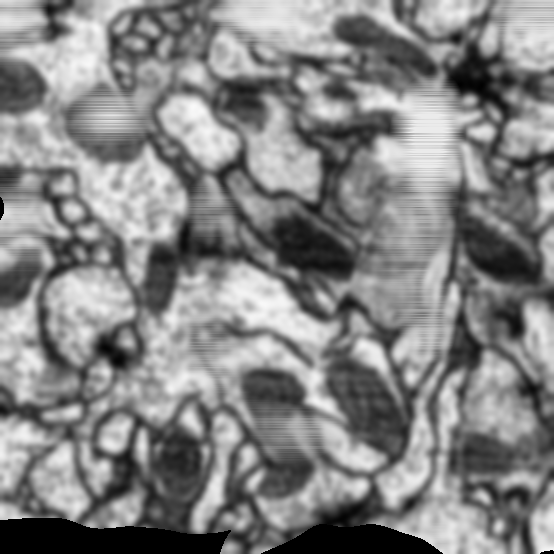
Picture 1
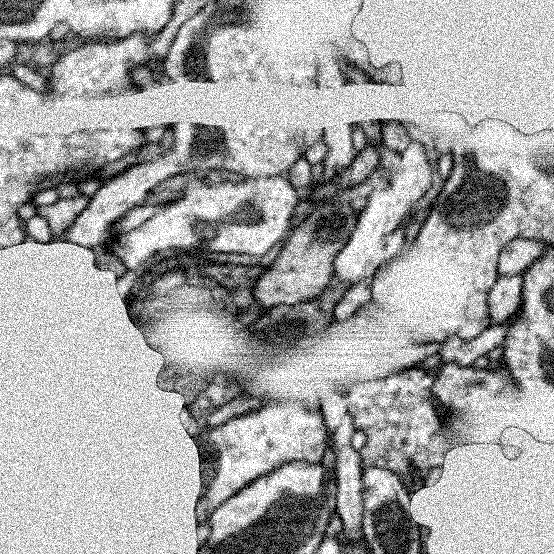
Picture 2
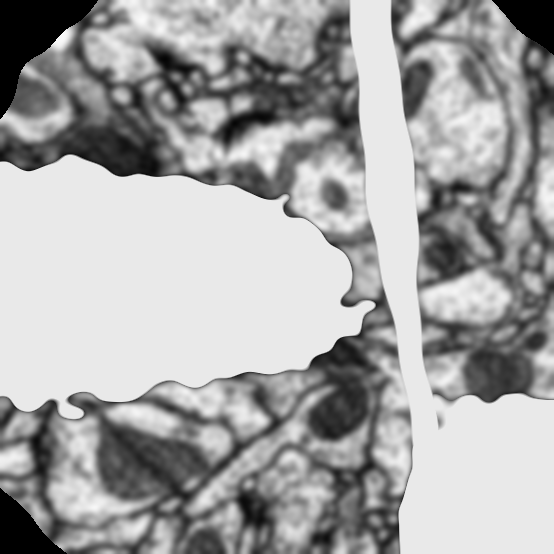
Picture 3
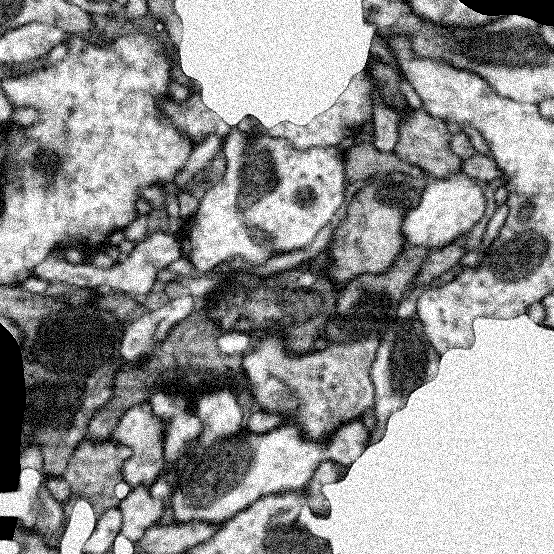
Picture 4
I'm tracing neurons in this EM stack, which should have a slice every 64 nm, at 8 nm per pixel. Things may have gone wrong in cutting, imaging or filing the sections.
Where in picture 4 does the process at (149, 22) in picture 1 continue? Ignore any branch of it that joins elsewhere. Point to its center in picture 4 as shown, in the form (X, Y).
(463, 148)

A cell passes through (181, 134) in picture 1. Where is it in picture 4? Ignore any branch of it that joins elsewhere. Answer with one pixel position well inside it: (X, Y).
(451, 207)

